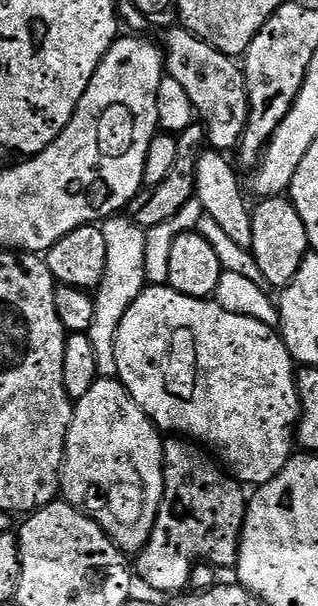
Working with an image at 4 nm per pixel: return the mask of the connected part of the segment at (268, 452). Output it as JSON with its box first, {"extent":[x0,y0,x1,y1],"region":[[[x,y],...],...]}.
{"extent":[115,284,301,487],"region":[[[148,284],[141,291],[141,295],[137,295],[137,299],[133,299],[129,311],[125,311],[125,319],[121,319],[121,323],[117,327],[115,350],[117,351],[117,371],[119,372],[117,379],[129,391],[131,398],[147,412],[147,416],[155,422],[156,426],[163,431],[168,429],[166,431],[168,434],[178,435],[184,439],[190,439],[192,442],[202,443],[204,446],[216,445],[217,448],[223,449],[217,453],[218,460],[226,466],[236,481],[247,487],[264,485],[272,481],[291,460],[293,450],[297,445],[297,426],[301,412],[297,365],[292,360],[289,350],[286,349],[286,344],[283,342],[278,328],[261,323],[257,319],[249,319],[249,315],[233,315],[233,311],[225,311],[225,307],[221,307],[214,299],[190,297],[181,291],[172,289],[168,284]]]}

